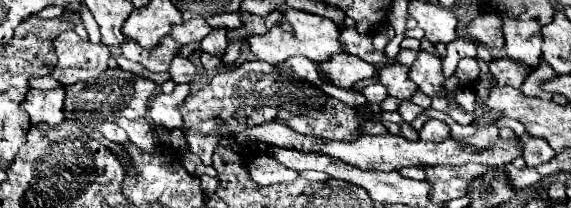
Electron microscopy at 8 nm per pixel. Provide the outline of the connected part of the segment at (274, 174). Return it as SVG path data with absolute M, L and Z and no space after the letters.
M242 153L242 161L258 185L272 185L272 183L282 183L282 181L294 181L300 173L284 167L278 163L272 155L260 155L260 153Z

